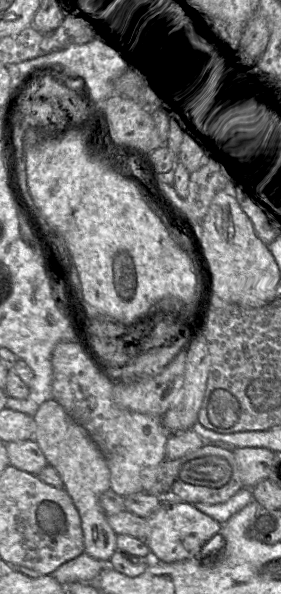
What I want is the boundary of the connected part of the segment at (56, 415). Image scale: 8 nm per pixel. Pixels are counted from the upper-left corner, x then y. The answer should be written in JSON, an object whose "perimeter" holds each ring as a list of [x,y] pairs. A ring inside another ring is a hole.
{"perimeter":[[[54,399],[43,402],[35,416],[34,440],[48,464],[55,468],[72,498],[81,519],[85,552],[98,560],[110,561],[116,550],[116,533],[99,504],[100,496],[110,489],[110,471],[105,458],[87,431],[75,422]]]}

